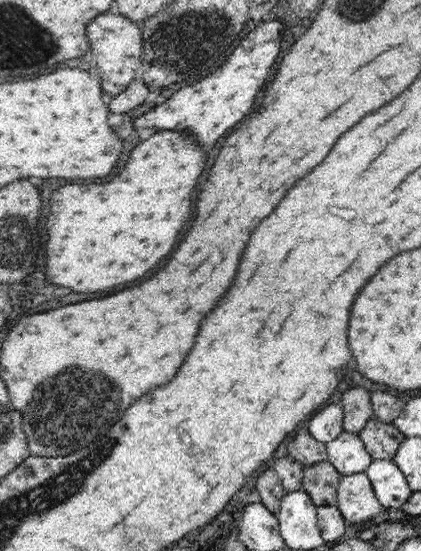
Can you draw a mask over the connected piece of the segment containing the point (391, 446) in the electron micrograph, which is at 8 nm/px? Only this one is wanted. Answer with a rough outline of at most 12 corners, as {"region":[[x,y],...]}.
{"region":[[376,417],[359,436],[372,459],[393,459],[405,440]]}

